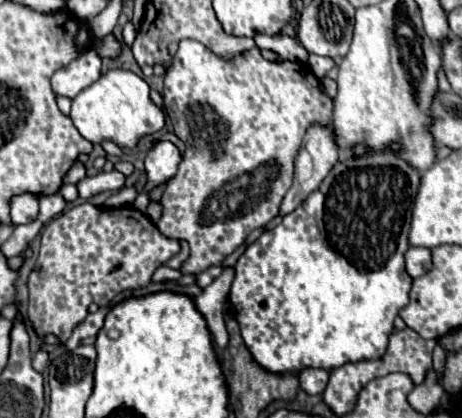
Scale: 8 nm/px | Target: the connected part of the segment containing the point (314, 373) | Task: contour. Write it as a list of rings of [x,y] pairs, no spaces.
[[[305,369],[299,373],[299,385],[307,395],[321,395],[327,387],[329,373],[323,369]]]

